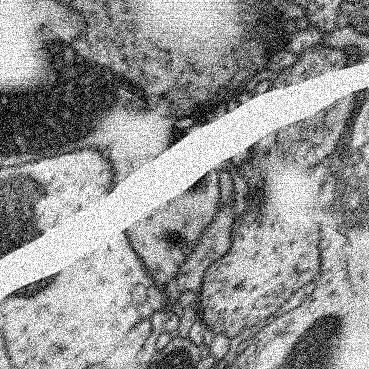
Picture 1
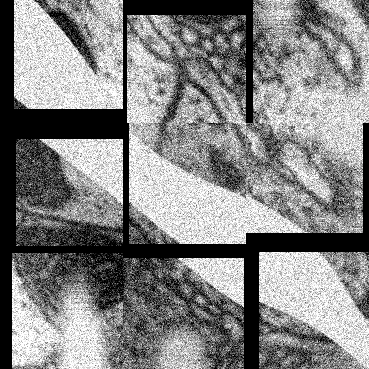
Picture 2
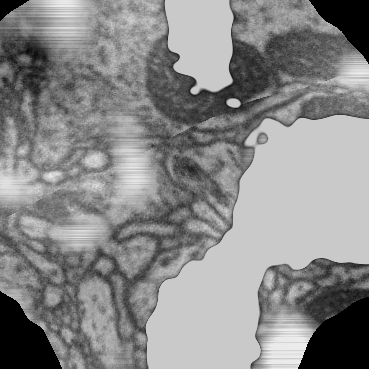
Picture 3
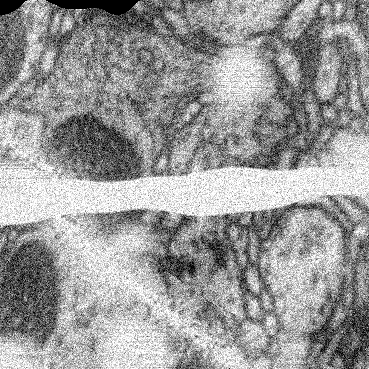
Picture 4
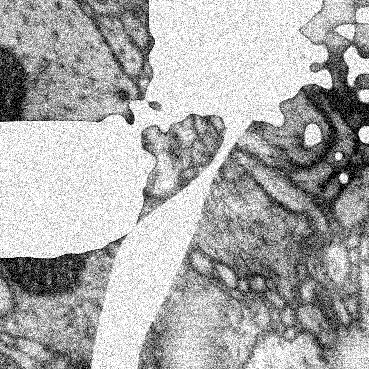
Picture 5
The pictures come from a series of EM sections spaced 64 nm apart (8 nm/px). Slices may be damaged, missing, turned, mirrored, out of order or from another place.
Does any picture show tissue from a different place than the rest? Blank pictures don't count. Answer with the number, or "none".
none

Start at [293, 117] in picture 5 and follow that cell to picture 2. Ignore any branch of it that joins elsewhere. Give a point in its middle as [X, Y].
[298, 106]

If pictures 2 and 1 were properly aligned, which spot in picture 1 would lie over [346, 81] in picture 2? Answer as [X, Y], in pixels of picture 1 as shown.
[310, 276]

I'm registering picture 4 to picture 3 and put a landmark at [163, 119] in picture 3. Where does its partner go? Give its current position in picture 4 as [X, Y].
[145, 152]

